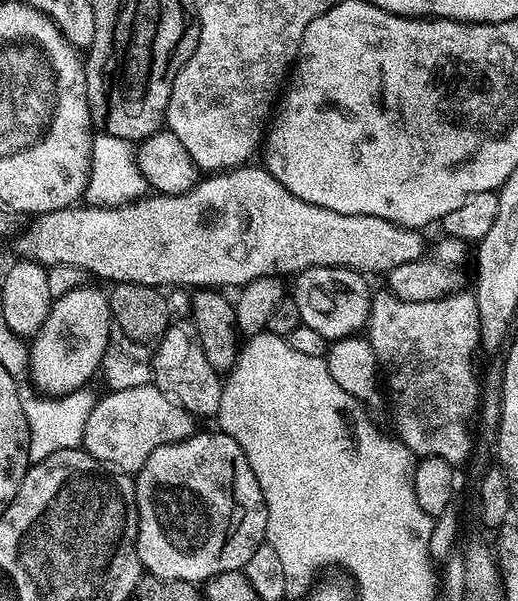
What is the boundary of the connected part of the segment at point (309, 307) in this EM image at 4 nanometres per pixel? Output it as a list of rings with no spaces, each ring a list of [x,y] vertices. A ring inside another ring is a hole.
[[[310,267],[296,277],[296,286],[292,288],[292,299],[297,302],[303,324],[319,331],[328,342],[341,340],[346,336],[359,333],[369,323],[371,288],[368,288],[367,277],[353,268]]]

